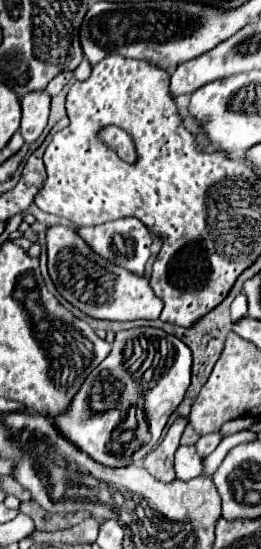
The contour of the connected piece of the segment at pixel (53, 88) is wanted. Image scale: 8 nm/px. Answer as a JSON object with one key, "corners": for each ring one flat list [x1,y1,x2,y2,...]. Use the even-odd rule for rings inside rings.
{"corners":[[62,73,62,75,58,75,56,79,52,79,50,83,48,83,48,87,46,87,46,91,50,93,50,95,58,95,60,91,62,91,62,87,72,79,74,75,72,73]]}

